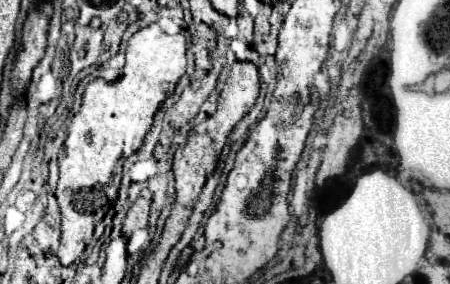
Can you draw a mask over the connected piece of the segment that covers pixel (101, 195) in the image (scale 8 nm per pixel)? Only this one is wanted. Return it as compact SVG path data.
M158 23L136 31L126 47L126 65L116 81L94 79L86 85L82 107L74 115L68 137L60 149L60 181L56 189L62 213L62 237L58 259L72 265L90 243L96 223L108 213L118 197L122 163L142 145L152 117L160 103L174 93L176 83L186 73L186 39L182 33L168 35Z

